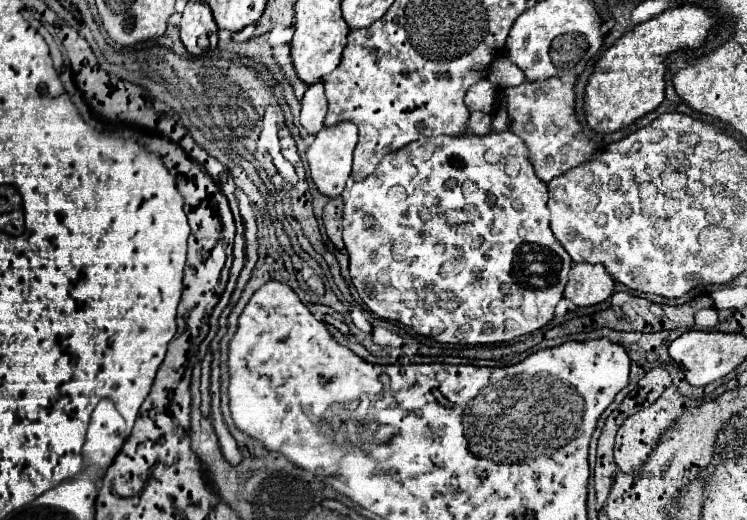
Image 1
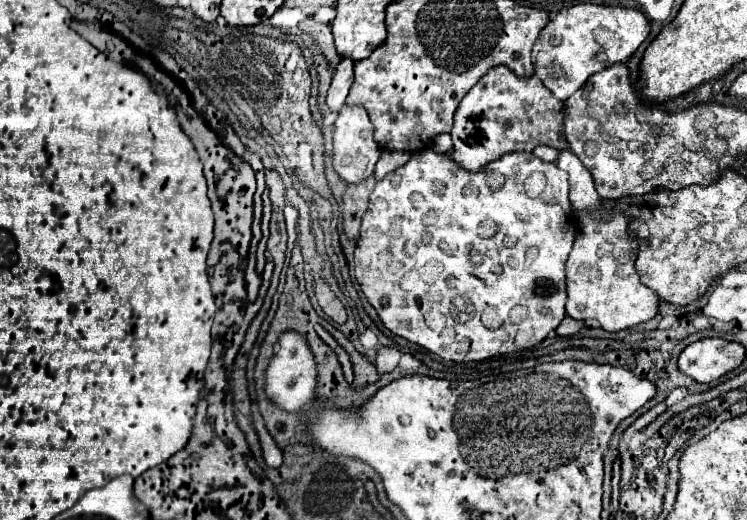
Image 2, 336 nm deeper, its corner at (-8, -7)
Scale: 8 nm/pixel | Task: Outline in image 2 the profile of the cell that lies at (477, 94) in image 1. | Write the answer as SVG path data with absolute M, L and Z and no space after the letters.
M492 67L460 101L454 113L452 153L450 157L470 171L482 169L486 163L512 151L532 151L534 145L550 145L568 149L562 129L562 101L558 101L536 75L522 79L508 67Z

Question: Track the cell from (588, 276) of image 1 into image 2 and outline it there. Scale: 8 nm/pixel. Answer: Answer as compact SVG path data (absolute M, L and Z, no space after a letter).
M588 215L580 217L576 241L566 261L566 315L572 319L596 319L604 331L622 331L656 315L660 299L640 283L634 269L638 243L626 233L626 227L628 219L624 215L614 215L608 221L594 221Z

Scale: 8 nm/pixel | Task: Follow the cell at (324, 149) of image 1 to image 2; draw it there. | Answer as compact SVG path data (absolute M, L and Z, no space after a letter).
M344 105L338 113L338 119L334 123L334 151L332 151L332 167L338 173L338 177L346 183L360 183L368 179L374 171L374 165L380 157L380 147L372 137L372 123L368 119L368 113L364 107L348 107Z

